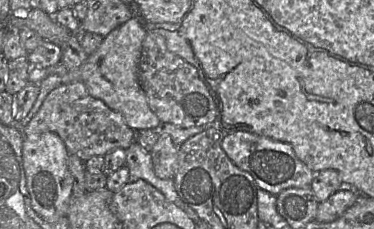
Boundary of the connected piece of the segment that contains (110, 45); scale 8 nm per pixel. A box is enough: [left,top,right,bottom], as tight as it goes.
[28,17,161,130]

